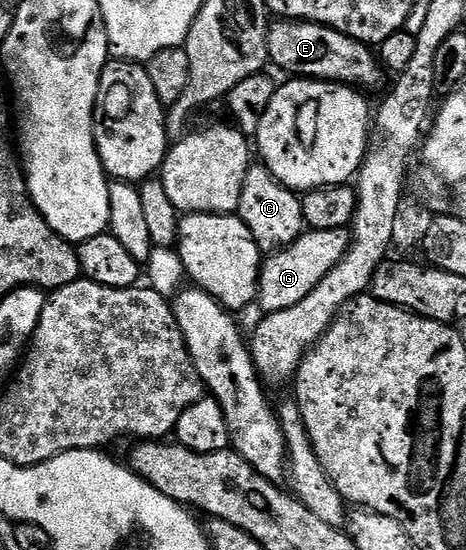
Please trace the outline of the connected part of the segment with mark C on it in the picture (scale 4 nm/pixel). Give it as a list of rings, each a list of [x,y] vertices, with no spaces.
[[[252,165],[244,177],[237,215],[248,225],[256,245],[263,253],[282,251],[304,234],[306,222],[302,216],[302,201],[295,192],[278,182],[265,165]]]

